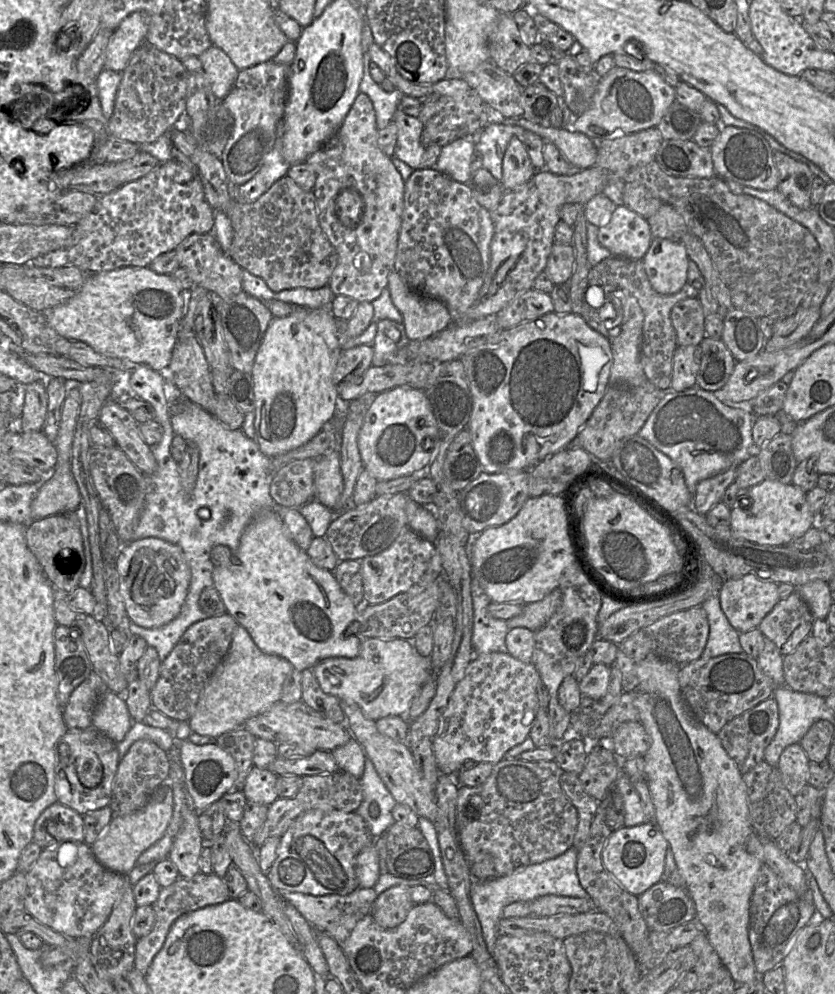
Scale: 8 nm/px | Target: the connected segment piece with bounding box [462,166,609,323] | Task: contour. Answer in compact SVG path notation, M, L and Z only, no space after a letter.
M597 166L576 170L570 175L556 175L540 170L522 187L505 191L497 209L490 212L494 235L490 244L489 269L462 323L495 316L516 297L531 290L535 279L547 266L555 243L555 228L561 220L562 206L567 203L585 206L590 199L603 192L608 180L609 172Z

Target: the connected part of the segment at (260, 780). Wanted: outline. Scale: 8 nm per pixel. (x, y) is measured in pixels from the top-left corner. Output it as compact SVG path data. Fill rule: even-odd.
M253 766L241 791L247 801L269 806L279 798L276 791L277 779L278 775L271 769Z

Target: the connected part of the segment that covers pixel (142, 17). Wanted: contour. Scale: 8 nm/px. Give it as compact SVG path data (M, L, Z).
M144 11L129 14L115 29L106 48L105 69L122 72L132 53L143 44L149 27L149 16Z

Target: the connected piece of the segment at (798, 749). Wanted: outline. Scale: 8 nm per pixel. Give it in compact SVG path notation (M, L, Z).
M800 743L787 746L780 755L777 768L785 788L796 796L808 784L810 760Z

